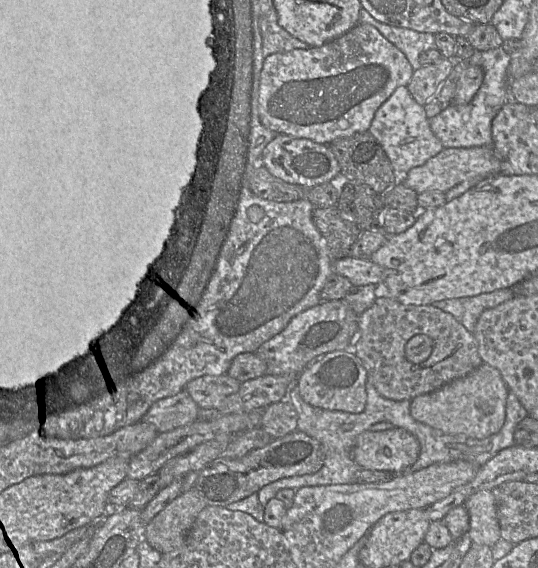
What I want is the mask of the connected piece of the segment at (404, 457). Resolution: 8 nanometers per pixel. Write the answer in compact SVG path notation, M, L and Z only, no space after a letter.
M403 428L364 431L358 435L352 451L355 463L367 470L401 474L420 455L419 440Z

